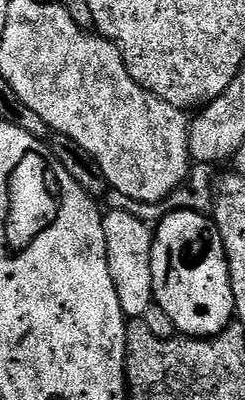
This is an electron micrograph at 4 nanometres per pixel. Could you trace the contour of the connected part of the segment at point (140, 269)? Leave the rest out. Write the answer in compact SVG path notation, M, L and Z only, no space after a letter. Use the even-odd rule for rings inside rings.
M108 211L103 218L107 239L107 261L113 286L117 286L117 298L128 320L142 320L153 306L153 242L155 237L148 223L133 214Z

